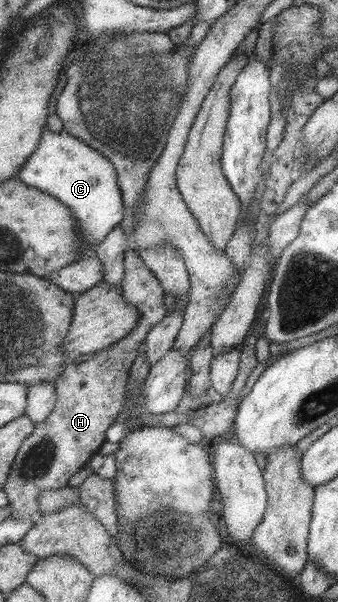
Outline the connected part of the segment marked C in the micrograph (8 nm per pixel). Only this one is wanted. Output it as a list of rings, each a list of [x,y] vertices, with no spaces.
[[[63,129],[58,132],[42,130],[38,146],[19,167],[17,179],[23,185],[46,193],[70,211],[81,238],[82,251],[93,251],[117,224],[121,224],[125,210],[114,166],[102,153]]]

